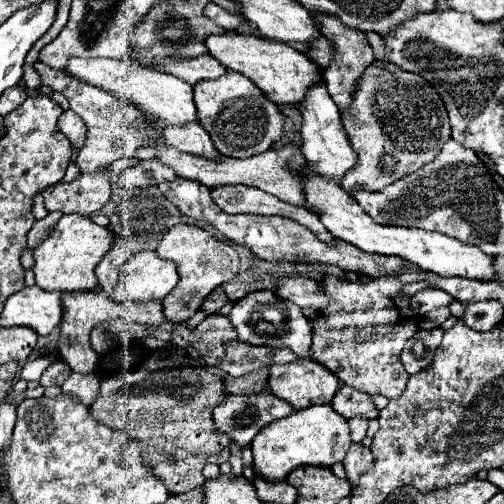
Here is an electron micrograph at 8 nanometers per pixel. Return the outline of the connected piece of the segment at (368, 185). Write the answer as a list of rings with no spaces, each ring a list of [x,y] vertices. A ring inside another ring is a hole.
[[[386,62],[370,66],[354,94],[348,114],[342,114],[350,144],[358,154],[356,164],[342,180],[344,190],[380,192],[406,174],[434,160],[442,144],[450,138],[448,114],[438,92],[418,74],[394,70]]]

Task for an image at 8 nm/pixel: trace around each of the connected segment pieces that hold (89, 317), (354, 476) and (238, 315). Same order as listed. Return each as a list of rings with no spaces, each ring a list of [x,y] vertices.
[[[92,290],[92,292],[66,292],[62,296],[62,310],[66,314],[60,322],[60,338],[58,338],[58,352],[68,362],[72,372],[80,374],[92,374],[98,364],[98,354],[90,348],[90,330],[106,320],[124,318],[138,324],[152,324],[158,326],[166,322],[162,312],[162,302],[114,302],[106,292]]]
[[[352,444],[352,448],[348,450],[348,454],[342,462],[346,468],[346,478],[350,480],[352,486],[356,486],[360,476],[370,470],[372,462],[374,462],[374,456],[372,456],[370,448],[364,448],[362,444]]]
[[[258,290],[234,302],[230,310],[230,320],[238,332],[238,338],[246,344],[290,348],[300,358],[310,356],[310,344],[312,344],[310,320],[302,314],[302,310],[294,302],[278,298],[274,290]]]

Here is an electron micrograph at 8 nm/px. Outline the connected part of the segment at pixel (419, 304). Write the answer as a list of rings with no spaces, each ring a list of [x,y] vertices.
[[[428,288],[428,290],[422,290],[422,292],[416,292],[412,296],[412,306],[420,312],[420,314],[426,314],[434,308],[440,308],[440,306],[450,306],[454,302],[454,298],[444,292],[444,290],[438,290],[438,288]]]

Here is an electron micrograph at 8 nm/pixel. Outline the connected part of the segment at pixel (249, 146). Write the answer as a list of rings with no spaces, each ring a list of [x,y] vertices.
[[[226,72],[216,80],[202,80],[194,86],[196,116],[210,134],[216,150],[232,158],[250,158],[266,152],[284,138],[284,114],[250,78],[240,72]]]

